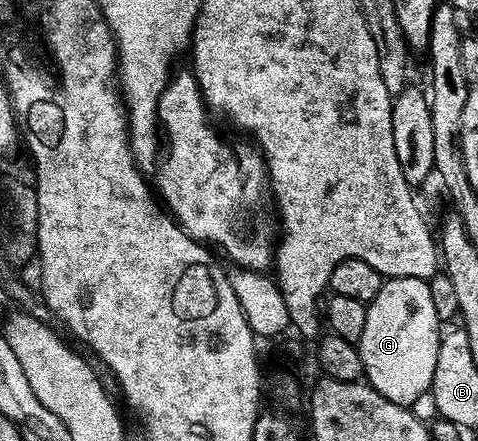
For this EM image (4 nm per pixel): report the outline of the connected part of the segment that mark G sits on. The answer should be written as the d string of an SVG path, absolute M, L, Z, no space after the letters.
M413 276L385 279L382 290L368 305L366 330L362 330L358 345L367 383L390 402L411 405L411 400L433 387L441 339L442 321L434 310L428 281Z

